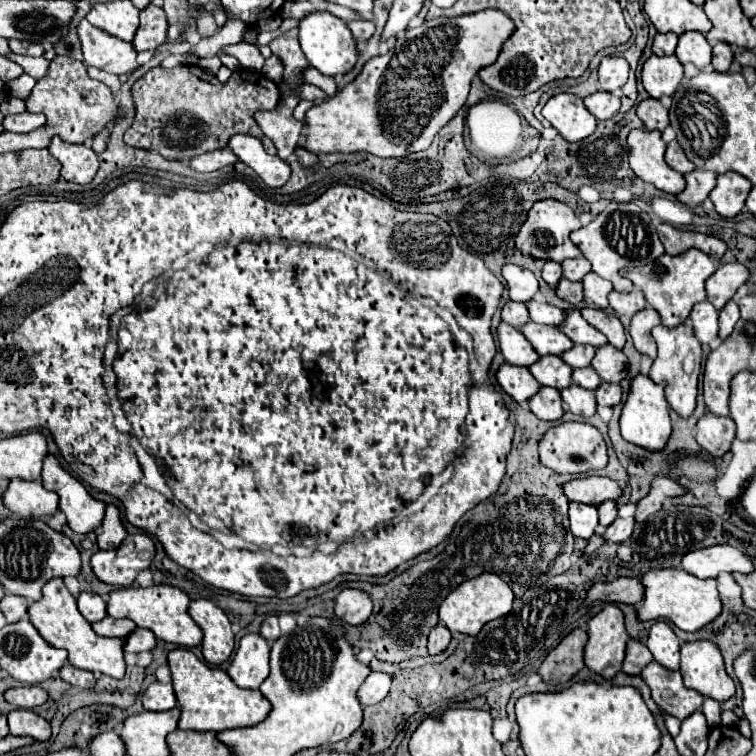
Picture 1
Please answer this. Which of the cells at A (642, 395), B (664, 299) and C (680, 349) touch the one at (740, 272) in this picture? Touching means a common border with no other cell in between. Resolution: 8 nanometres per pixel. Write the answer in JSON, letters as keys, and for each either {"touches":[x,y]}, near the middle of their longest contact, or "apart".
{"A":"apart","B":{"touches":[706,281]},"C":"apart"}

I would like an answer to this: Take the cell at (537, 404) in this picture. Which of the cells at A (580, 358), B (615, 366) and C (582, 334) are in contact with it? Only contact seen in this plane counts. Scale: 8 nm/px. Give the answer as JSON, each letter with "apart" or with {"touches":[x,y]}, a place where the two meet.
{"A":"apart","B":"apart","C":"apart"}

